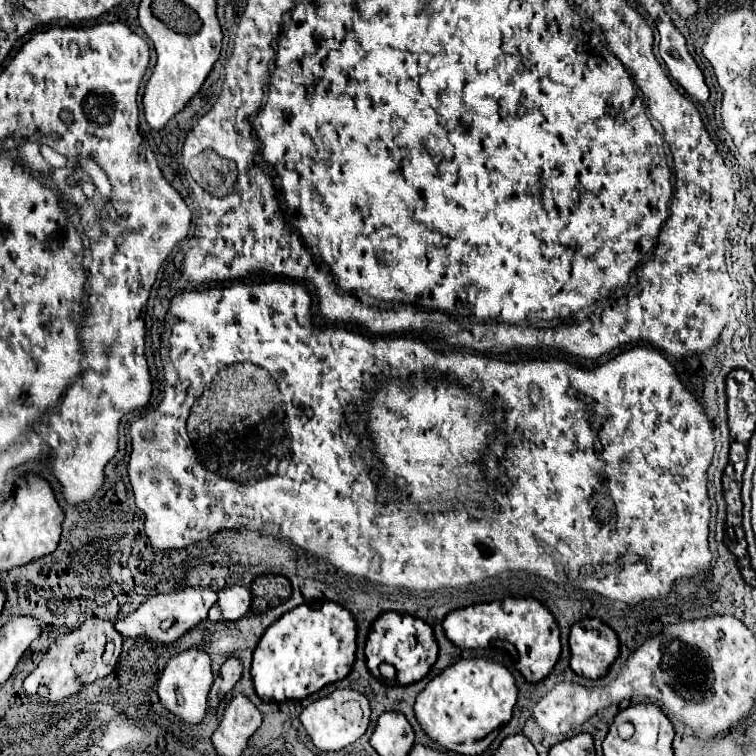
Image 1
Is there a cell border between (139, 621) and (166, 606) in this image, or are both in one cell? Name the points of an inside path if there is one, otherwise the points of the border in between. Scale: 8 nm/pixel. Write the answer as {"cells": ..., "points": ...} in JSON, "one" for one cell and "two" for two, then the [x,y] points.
{"cells":"one","points":[[147,612]]}

